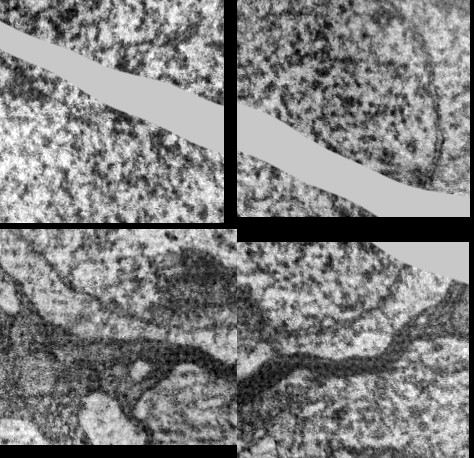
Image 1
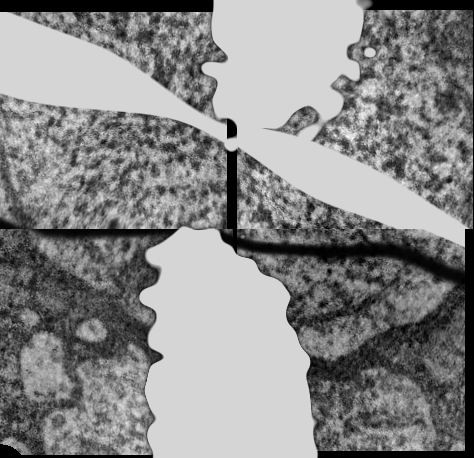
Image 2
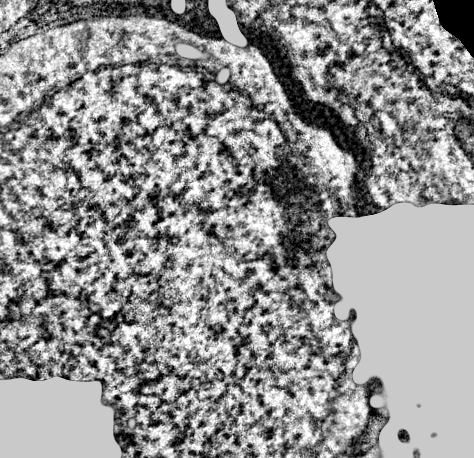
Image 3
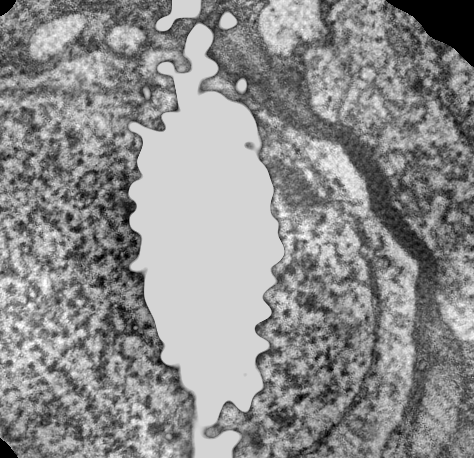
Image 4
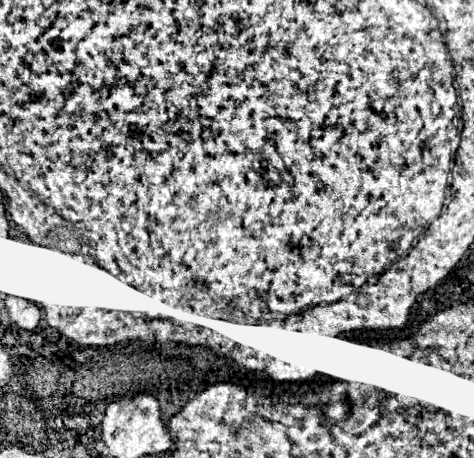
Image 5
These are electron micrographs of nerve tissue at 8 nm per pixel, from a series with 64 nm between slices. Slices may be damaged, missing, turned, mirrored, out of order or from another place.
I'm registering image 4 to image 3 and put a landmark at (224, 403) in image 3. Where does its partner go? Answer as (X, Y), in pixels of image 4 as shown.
(66, 188)

